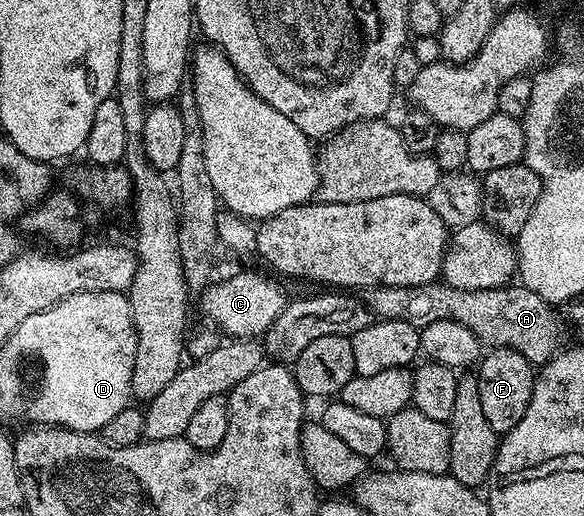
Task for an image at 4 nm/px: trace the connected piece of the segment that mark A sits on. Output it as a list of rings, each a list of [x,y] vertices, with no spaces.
[[[445,283],[408,287],[376,285],[365,290],[364,300],[371,314],[383,321],[407,321],[419,327],[428,321],[440,323],[440,319],[460,323],[468,327],[468,331],[472,331],[472,335],[476,335],[483,346],[520,351],[520,355],[524,355],[524,359],[528,359],[535,367],[541,367],[552,360],[563,344],[563,322],[559,310],[557,313],[554,310],[557,308],[551,302],[545,301],[536,295],[536,291],[527,289],[521,283],[501,285],[484,291],[464,291]]]

